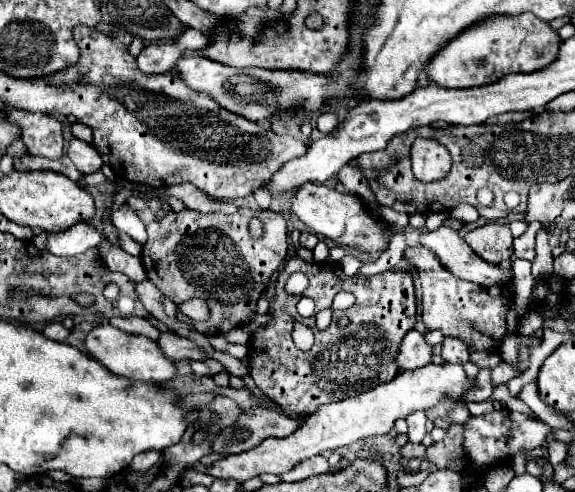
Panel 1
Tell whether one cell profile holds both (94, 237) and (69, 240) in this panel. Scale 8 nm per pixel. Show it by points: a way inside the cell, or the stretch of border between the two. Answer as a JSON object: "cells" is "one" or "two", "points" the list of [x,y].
{"cells":"one","points":[[82,236]]}

